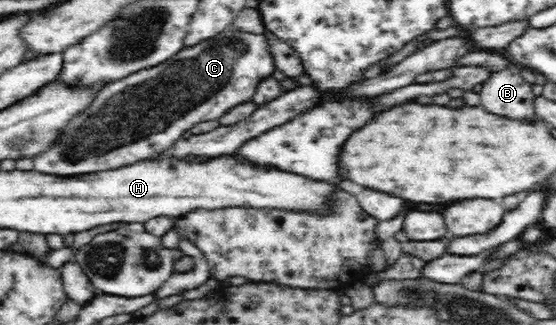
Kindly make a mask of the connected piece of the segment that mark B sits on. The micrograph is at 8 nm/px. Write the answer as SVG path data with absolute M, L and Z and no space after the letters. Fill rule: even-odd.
M512 64L494 72L480 90L480 104L500 116L534 116L534 98L532 84L528 84L520 68Z

